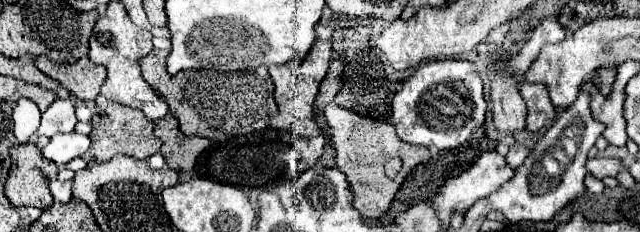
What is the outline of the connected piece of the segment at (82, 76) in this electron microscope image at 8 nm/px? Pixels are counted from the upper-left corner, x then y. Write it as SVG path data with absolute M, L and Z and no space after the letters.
M45 55L37 57L37 67L49 75L51 79L59 81L71 95L79 101L93 101L107 77L107 69L103 65L95 65L89 57L81 57L73 65L53 63Z

